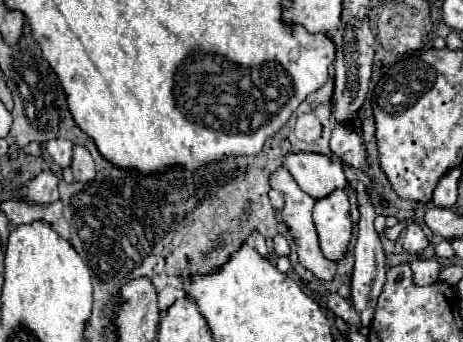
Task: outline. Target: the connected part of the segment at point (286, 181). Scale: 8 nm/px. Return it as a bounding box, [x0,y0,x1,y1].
[271,167,335,281]

